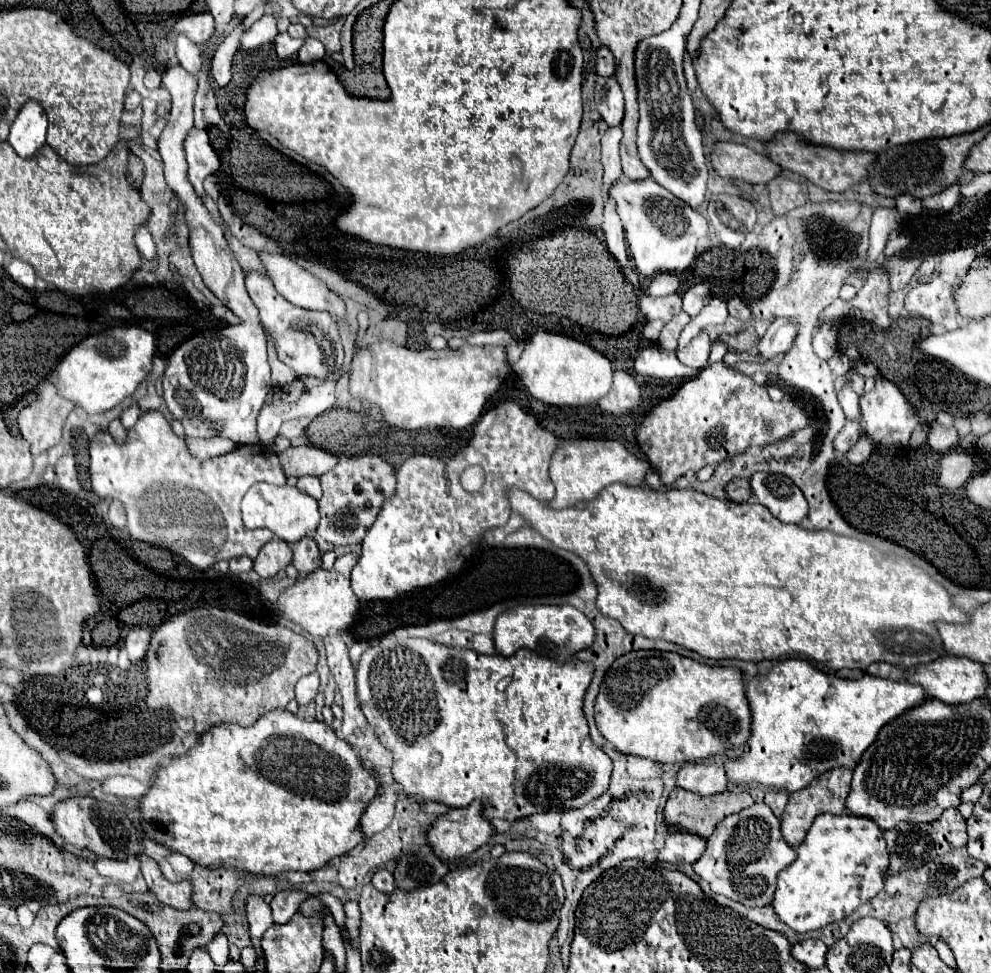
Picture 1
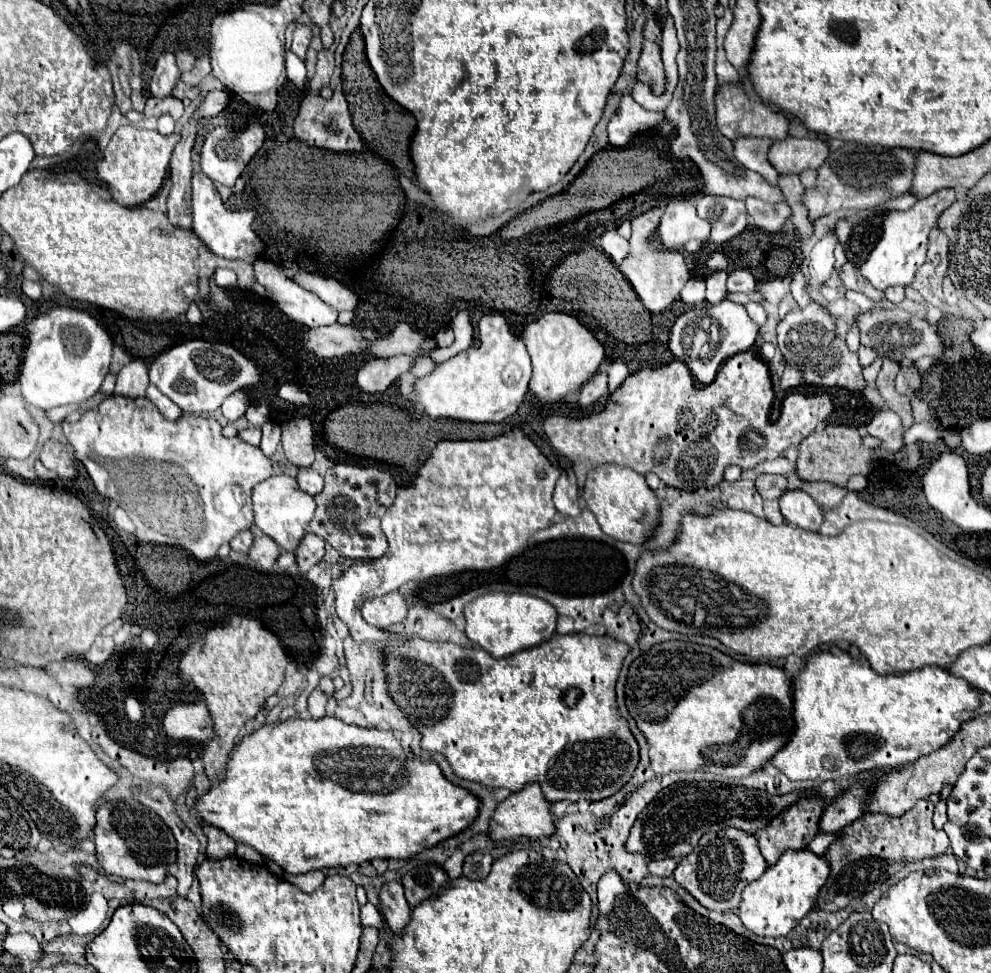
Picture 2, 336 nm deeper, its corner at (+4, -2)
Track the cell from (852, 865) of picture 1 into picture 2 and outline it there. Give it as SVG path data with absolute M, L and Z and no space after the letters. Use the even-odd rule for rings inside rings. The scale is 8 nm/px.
M807 848L783 852L777 864L769 866L759 880L745 886L737 912L743 926L757 936L787 936L815 908L819 892L827 886L827 876L831 876L831 868L825 856Z

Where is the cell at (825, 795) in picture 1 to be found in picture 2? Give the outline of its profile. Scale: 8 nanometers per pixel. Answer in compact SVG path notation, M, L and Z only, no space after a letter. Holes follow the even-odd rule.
M805 794L799 798L799 802L791 804L787 810L783 810L779 816L775 816L765 828L761 828L755 836L759 840L759 848L761 848L767 864L775 864L779 860L779 856L789 848L797 850L797 848L807 846L819 834L819 820L821 820L823 812L825 812L825 802L817 794Z

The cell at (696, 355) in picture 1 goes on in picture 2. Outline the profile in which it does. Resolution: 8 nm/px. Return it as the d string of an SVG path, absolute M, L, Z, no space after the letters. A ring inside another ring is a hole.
M723 300L715 306L707 306L707 308L695 308L689 310L685 314L681 314L677 318L677 322L671 328L671 336L669 336L669 352L687 364L687 368L691 370L693 378L699 384L711 384L719 366L739 354L739 352L747 352L751 350L751 346L755 344L757 338L757 324L747 316L745 306L741 304L733 304L729 300Z

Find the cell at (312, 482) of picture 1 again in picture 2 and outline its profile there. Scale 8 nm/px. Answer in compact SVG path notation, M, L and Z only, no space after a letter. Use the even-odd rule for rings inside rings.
M301 468L297 474L297 482L299 482L299 488L311 496L323 490L323 478L313 468Z

